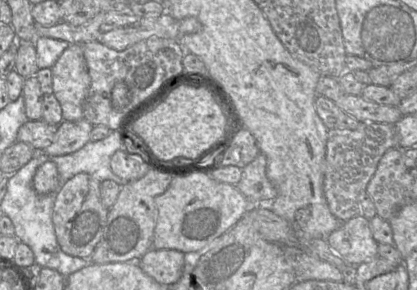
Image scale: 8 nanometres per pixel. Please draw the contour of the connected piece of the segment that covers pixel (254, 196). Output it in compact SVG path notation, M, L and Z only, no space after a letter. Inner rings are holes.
M262 153L242 169L242 177L236 184L238 190L250 201L274 200L277 190L266 174L267 159Z

